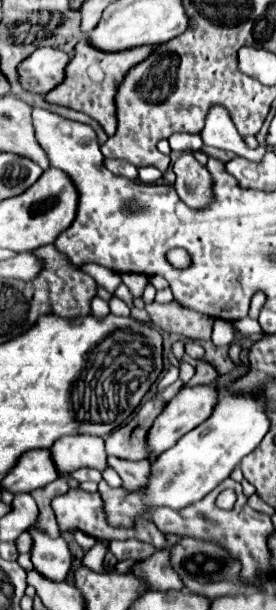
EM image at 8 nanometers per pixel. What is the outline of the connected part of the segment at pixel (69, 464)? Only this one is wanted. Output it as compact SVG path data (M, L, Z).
M64 436L52 446L52 458L60 474L74 472L78 468L96 468L100 472L108 468L104 440L100 436Z

